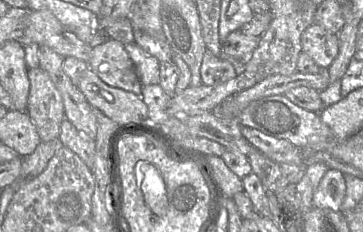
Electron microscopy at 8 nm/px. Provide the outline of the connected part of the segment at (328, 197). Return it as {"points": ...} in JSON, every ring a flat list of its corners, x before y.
{"points":[[329,168,320,180,314,194,313,206,341,211,346,194,346,181,342,172]]}

